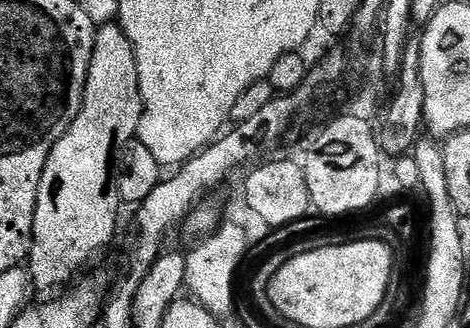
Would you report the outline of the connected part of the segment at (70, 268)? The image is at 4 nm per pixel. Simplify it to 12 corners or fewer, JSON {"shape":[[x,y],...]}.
{"shape":[[98,27],[83,107],[37,188],[34,289],[114,240],[115,150],[138,135],[133,44]]}

